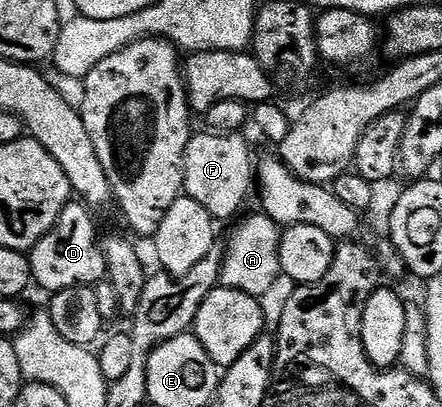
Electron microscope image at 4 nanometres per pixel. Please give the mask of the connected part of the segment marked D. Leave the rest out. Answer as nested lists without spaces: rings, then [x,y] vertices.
[[[82,202],[66,204],[55,225],[30,249],[31,274],[36,285],[54,294],[82,284],[95,286],[108,275],[101,235],[95,229],[92,209]]]

